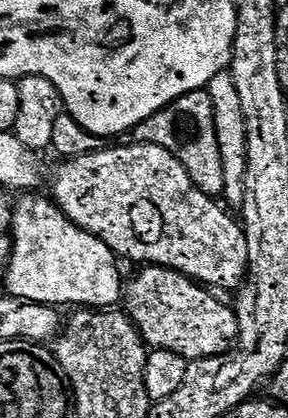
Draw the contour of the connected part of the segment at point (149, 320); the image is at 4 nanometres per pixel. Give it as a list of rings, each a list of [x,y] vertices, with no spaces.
[[[146,265],[139,271],[139,275],[131,277],[130,284],[125,284],[124,311],[147,348],[171,351],[189,361],[225,355],[237,344],[238,319],[234,308],[227,304],[225,307],[217,294],[166,267]]]

